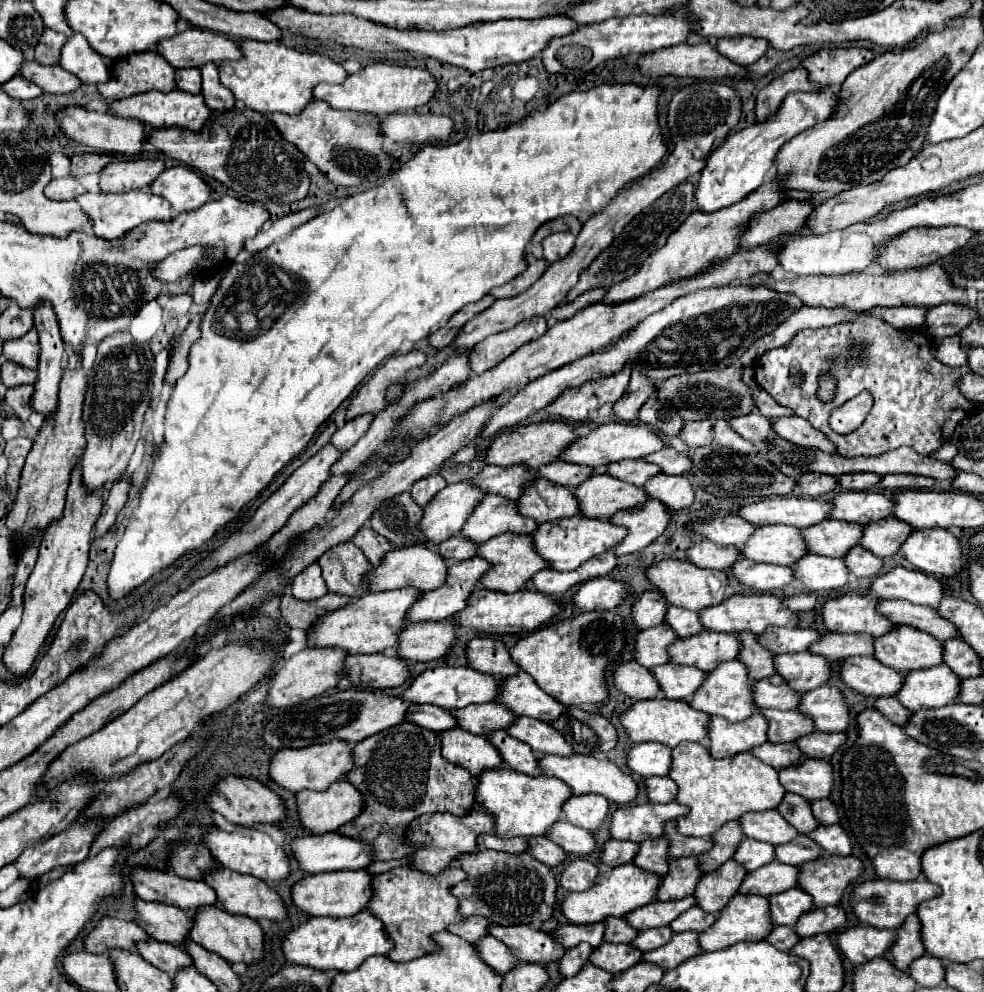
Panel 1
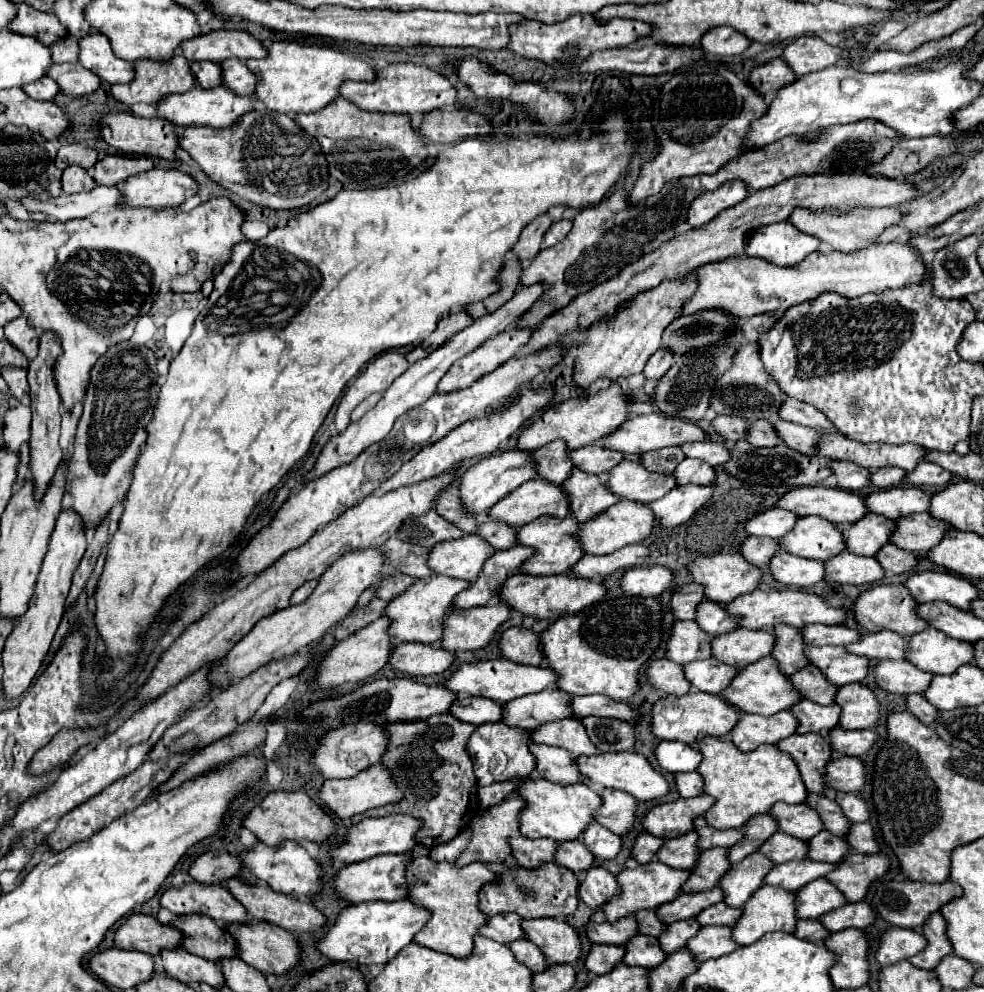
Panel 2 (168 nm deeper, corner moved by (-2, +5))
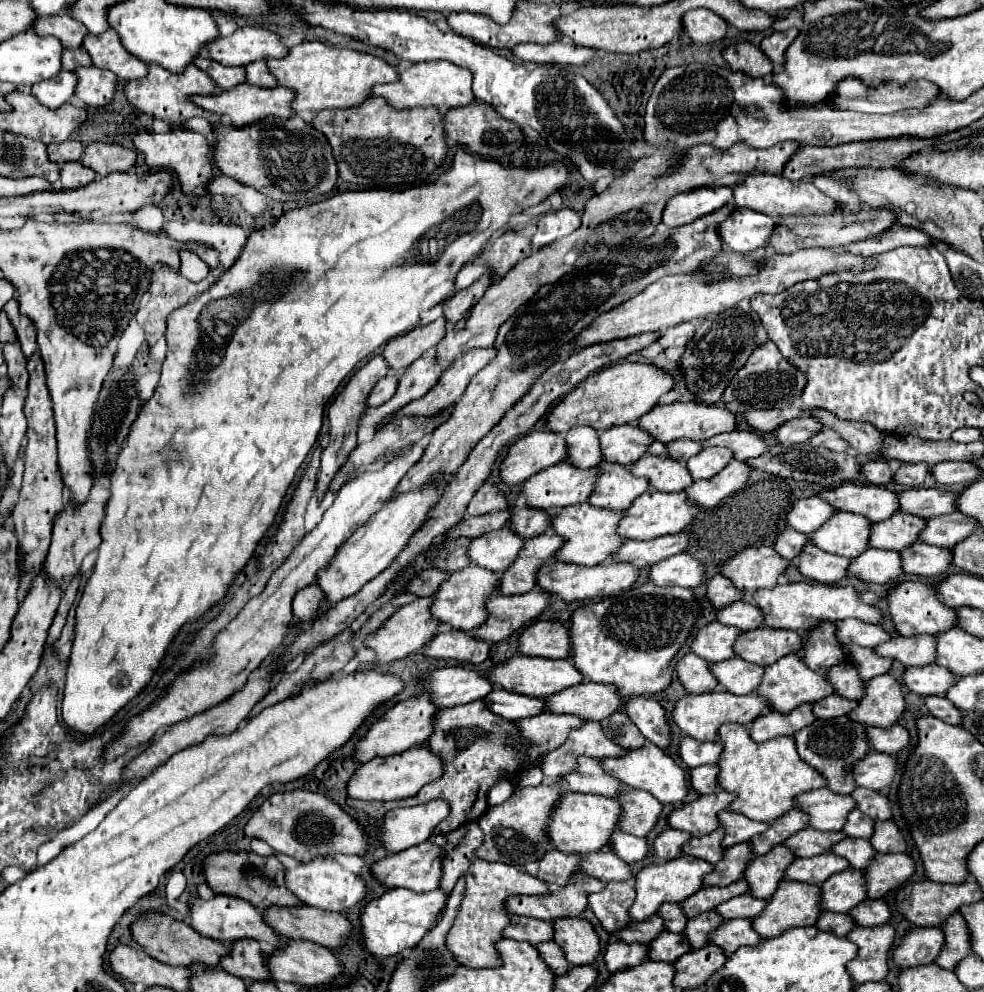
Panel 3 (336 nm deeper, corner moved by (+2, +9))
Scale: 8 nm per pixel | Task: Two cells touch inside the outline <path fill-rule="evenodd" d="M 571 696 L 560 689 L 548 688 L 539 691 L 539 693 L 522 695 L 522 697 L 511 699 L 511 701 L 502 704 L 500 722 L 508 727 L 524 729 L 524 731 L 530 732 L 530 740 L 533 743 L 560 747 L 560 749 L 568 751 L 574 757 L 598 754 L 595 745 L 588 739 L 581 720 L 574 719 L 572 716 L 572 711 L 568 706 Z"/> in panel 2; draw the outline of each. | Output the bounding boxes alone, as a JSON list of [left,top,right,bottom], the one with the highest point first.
[[500,688,572,732],[530,717,599,757]]

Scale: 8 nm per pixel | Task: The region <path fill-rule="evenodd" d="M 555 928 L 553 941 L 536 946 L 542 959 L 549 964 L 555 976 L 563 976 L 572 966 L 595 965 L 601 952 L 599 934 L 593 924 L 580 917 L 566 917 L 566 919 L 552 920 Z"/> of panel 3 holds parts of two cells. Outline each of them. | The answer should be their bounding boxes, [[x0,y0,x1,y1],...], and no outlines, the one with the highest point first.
[[552,917,601,966],[536,941,572,976]]

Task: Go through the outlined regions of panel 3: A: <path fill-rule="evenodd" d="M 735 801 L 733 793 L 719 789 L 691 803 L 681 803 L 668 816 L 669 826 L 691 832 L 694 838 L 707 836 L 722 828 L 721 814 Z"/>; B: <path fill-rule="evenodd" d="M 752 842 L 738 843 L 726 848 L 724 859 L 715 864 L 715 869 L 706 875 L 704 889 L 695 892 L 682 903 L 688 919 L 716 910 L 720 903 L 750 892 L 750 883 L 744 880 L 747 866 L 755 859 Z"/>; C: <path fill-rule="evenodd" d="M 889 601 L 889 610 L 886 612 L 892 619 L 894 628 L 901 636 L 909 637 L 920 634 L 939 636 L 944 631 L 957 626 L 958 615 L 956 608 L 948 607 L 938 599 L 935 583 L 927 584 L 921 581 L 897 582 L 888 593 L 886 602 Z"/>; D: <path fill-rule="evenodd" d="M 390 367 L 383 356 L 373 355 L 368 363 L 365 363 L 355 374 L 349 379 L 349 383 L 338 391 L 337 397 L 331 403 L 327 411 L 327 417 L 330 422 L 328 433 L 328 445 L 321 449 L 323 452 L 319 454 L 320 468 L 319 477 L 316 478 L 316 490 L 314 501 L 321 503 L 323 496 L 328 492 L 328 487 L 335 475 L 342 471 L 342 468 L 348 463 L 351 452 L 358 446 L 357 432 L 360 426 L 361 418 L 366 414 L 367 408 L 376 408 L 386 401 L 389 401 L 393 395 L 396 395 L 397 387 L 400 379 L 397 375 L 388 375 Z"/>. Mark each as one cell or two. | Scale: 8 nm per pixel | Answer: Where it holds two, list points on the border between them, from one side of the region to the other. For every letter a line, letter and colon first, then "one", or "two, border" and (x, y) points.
A: one
B: two, border (743, 880), (740, 879), (724, 886), (705, 886)
C: one
D: two, border (387, 375), (370, 390), (366, 401), (368, 407)

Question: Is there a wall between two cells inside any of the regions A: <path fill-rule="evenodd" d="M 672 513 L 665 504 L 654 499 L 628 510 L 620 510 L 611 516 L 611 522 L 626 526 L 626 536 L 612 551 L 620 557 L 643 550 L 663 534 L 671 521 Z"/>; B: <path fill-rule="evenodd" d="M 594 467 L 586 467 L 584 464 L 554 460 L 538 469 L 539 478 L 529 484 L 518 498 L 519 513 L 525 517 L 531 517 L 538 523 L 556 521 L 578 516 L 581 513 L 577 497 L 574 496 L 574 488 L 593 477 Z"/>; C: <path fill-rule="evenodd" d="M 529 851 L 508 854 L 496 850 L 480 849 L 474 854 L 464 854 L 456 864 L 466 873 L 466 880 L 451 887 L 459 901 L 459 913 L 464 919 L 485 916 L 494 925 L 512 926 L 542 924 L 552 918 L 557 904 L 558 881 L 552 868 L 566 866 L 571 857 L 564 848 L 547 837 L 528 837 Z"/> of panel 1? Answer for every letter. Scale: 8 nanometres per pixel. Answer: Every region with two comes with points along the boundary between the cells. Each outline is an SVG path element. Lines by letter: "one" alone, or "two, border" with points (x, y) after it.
A: one
B: two, border (539, 477), (551, 479), (573, 489)
C: two, border (528, 853), (540, 861), (551, 868)

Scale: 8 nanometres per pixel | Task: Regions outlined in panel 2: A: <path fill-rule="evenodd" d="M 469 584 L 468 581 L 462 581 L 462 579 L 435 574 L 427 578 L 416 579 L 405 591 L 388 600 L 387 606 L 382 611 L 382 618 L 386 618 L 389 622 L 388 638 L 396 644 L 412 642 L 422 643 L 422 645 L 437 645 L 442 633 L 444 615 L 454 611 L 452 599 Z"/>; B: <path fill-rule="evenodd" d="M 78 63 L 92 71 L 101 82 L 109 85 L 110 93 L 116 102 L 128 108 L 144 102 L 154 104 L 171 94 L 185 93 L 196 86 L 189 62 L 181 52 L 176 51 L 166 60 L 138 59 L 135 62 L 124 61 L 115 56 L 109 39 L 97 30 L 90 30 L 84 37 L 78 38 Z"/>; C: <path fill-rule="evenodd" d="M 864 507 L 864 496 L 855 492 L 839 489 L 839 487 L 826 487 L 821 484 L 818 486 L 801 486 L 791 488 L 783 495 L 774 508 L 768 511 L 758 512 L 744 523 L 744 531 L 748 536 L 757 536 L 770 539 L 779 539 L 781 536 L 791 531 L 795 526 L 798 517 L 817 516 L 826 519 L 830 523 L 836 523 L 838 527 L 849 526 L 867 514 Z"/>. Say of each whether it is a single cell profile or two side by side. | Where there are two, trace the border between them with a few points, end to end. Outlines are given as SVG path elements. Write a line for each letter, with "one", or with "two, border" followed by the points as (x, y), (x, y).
A: one
B: two, border (134, 62), (133, 76), (130, 81), (126, 83), (111, 83), (109, 85)
C: two, border (774, 508), (779, 507), (790, 510), (798, 516)

